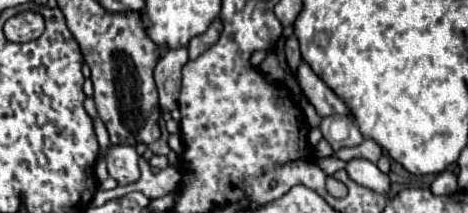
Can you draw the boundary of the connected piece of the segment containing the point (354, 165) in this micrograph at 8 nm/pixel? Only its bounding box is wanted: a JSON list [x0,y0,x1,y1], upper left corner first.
[346,158,390,194]

